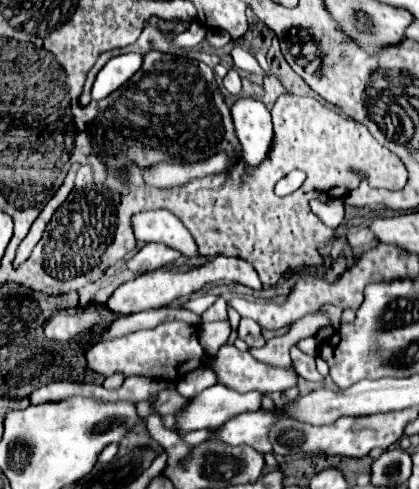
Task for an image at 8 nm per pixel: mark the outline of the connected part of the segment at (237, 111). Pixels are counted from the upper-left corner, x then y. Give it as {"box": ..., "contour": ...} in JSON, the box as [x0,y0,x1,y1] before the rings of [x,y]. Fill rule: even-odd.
{"box":[231,96,273,166],"contour":[[[239,96],[231,106],[237,138],[243,146],[243,160],[251,166],[259,164],[271,146],[273,126],[267,106],[253,96]]]}

